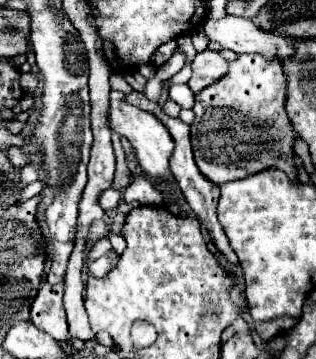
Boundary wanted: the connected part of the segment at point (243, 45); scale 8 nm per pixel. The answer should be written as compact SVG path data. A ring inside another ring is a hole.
M225 16L221 20L207 20L203 26L209 42L219 44L221 48L231 48L233 52L257 52L263 56L279 58L293 56L293 46L287 38L275 36L271 32L259 30L251 20L237 18L237 16Z

